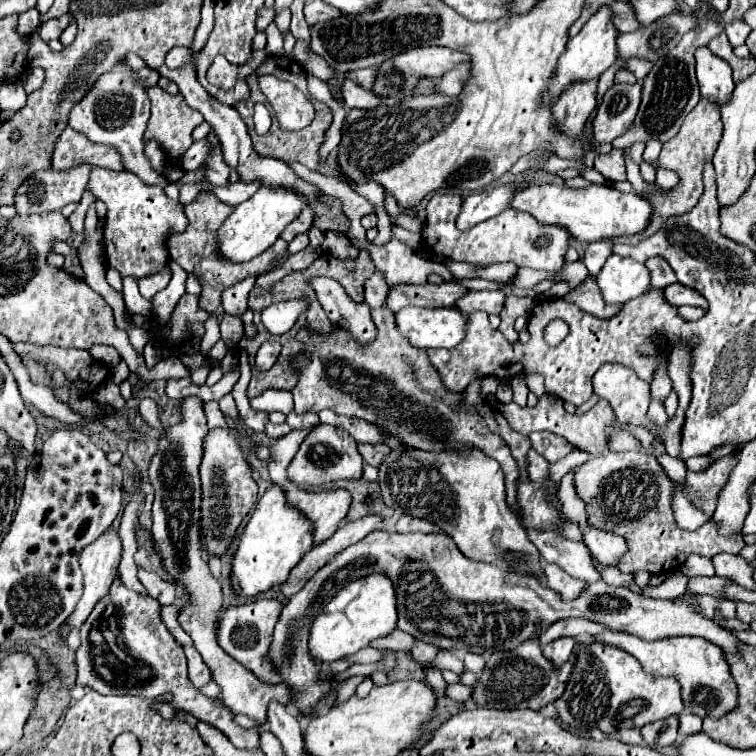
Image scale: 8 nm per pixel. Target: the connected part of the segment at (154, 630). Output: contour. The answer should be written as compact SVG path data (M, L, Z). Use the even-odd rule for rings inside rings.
M116 577L110 591L92 610L82 630L82 644L76 652L78 678L76 684L90 686L98 694L132 694L142 698L158 698L164 694L174 696L170 704L178 710L194 714L198 720L222 730L236 748L260 750L260 732L256 728L242 728L232 722L232 712L212 698L200 694L186 674L184 650L176 644L172 634L160 620L160 604L150 596L140 596L124 587Z

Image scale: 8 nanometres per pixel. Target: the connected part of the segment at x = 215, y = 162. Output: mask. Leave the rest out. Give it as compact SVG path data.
M214 132L208 134L208 140L212 142L214 150L212 150L210 158L206 160L206 168L208 168L206 178L208 178L212 184L216 184L216 186L228 186L228 184L230 184L230 166L222 162L220 142L218 142L218 138L216 138Z

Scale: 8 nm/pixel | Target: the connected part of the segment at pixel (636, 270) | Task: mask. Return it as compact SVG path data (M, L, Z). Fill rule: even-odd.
M612 254L596 276L602 296L608 304L624 304L642 296L650 288L648 268L634 258Z

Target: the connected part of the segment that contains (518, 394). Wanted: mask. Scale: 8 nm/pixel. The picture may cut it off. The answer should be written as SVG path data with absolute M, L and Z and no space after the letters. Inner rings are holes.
M513 377L511 379L511 387L513 391L513 401L521 407L526 406L529 389L523 377Z

